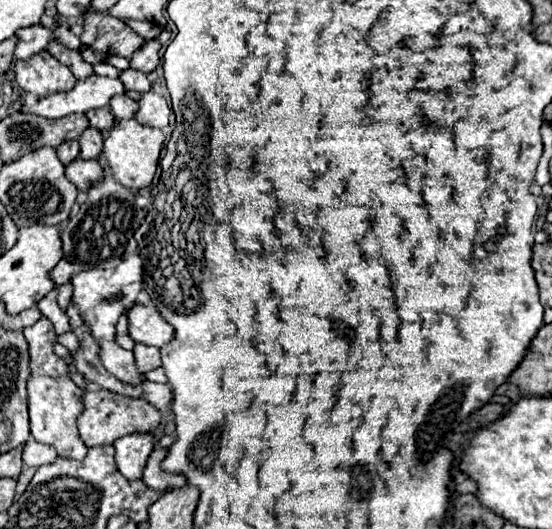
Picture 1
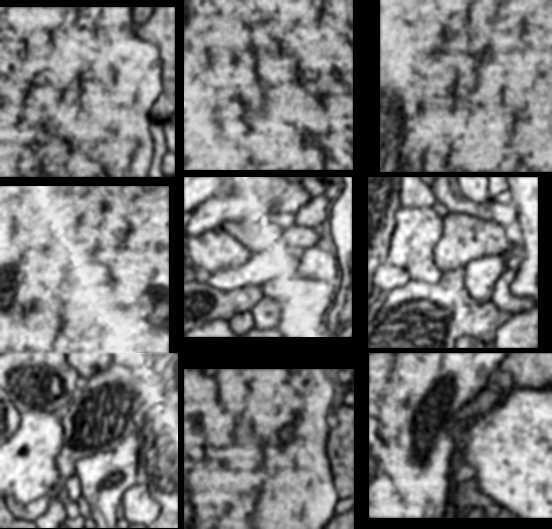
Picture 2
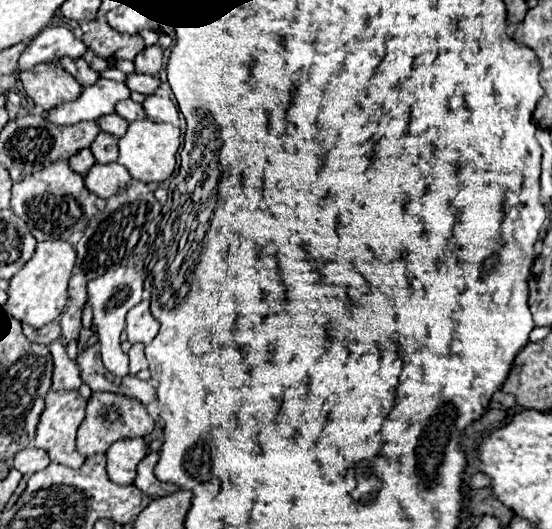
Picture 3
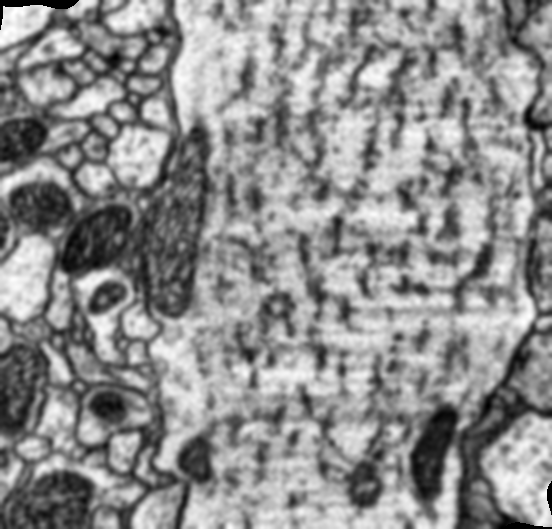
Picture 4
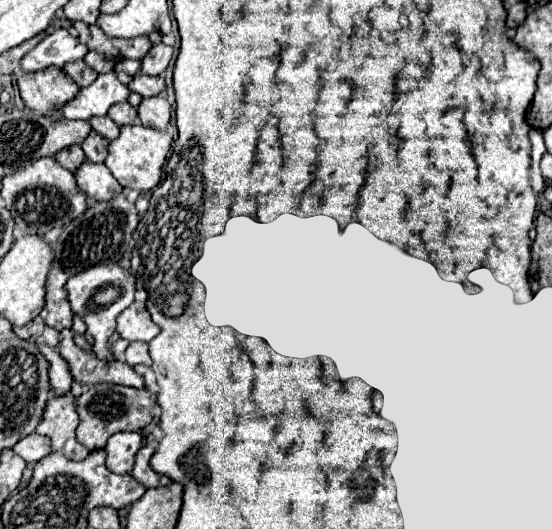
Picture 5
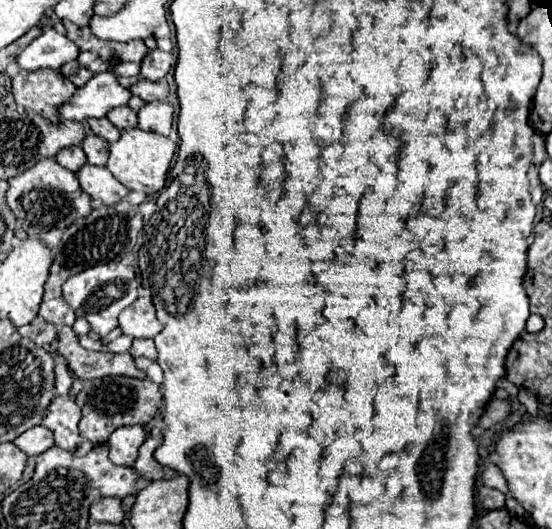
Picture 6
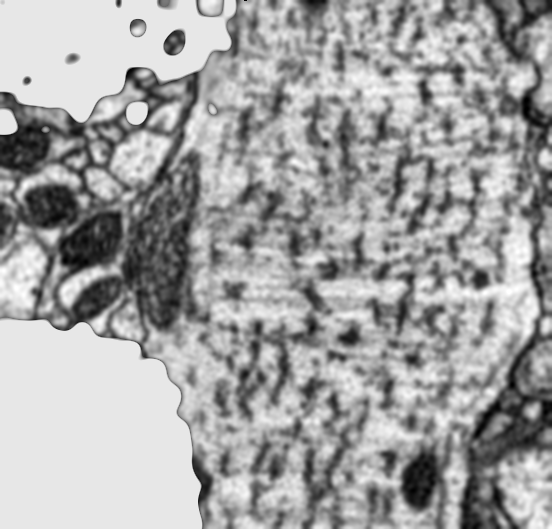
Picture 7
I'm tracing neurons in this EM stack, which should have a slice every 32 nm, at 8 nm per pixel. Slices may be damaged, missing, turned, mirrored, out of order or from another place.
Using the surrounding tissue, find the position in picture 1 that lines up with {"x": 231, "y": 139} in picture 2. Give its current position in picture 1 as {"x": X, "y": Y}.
{"x": 267, "y": 336}

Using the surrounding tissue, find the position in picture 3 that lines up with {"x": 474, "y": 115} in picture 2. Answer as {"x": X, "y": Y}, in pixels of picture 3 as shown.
{"x": 289, "y": 136}

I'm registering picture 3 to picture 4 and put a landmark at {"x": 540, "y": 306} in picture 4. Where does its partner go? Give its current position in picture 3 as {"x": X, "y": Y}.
{"x": 535, "y": 319}

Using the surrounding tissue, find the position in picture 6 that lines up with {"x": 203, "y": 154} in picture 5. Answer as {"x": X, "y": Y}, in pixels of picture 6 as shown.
{"x": 209, "y": 160}

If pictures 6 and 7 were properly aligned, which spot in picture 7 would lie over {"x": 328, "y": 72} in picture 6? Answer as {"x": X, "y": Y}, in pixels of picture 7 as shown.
{"x": 323, "y": 76}

